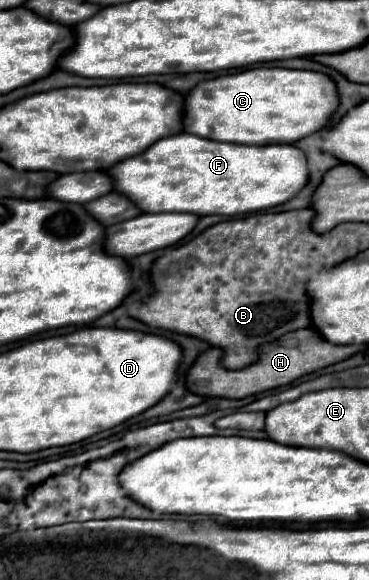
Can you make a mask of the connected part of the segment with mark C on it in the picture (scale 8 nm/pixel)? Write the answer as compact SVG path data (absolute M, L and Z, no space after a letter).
M251 68L201 80L185 94L183 126L187 134L235 144L291 144L317 132L337 110L339 98L329 76L311 70Z

